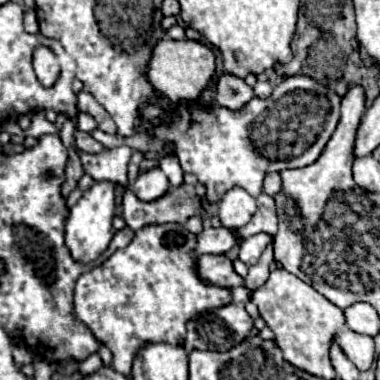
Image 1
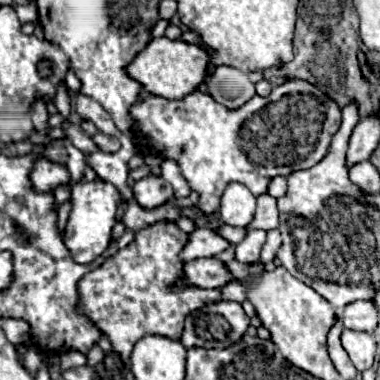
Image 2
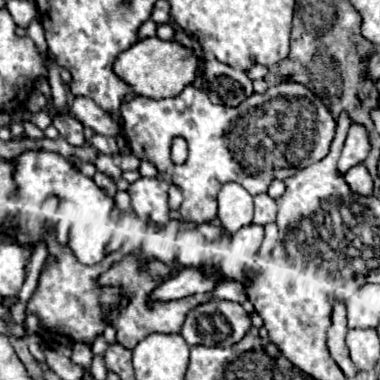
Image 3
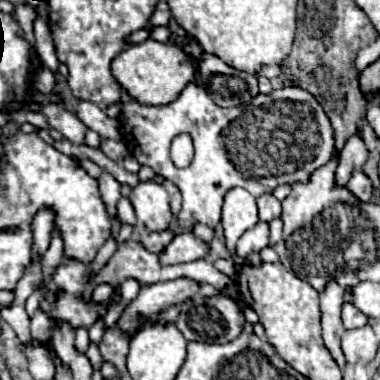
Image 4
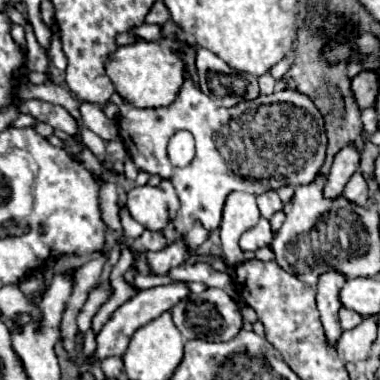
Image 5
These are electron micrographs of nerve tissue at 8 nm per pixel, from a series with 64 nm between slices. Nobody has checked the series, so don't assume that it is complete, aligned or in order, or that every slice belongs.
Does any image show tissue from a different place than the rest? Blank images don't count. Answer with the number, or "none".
none

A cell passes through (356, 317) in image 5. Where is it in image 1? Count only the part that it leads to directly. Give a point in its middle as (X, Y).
(363, 319)

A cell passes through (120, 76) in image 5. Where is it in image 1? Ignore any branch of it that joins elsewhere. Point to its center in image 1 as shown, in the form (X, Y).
(180, 68)

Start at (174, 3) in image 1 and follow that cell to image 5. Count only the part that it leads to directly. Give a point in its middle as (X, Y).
(159, 15)

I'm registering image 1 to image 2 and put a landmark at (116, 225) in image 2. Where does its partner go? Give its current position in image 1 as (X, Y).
(116, 225)

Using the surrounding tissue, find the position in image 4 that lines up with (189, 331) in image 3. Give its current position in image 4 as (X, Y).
(185, 330)

